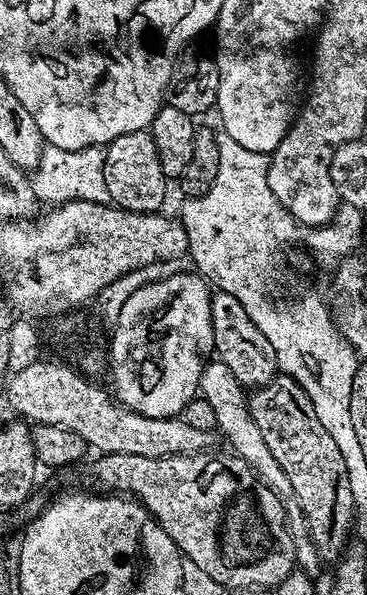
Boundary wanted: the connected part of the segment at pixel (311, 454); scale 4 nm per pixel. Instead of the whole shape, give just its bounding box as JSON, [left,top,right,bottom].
[248,376,346,547]

